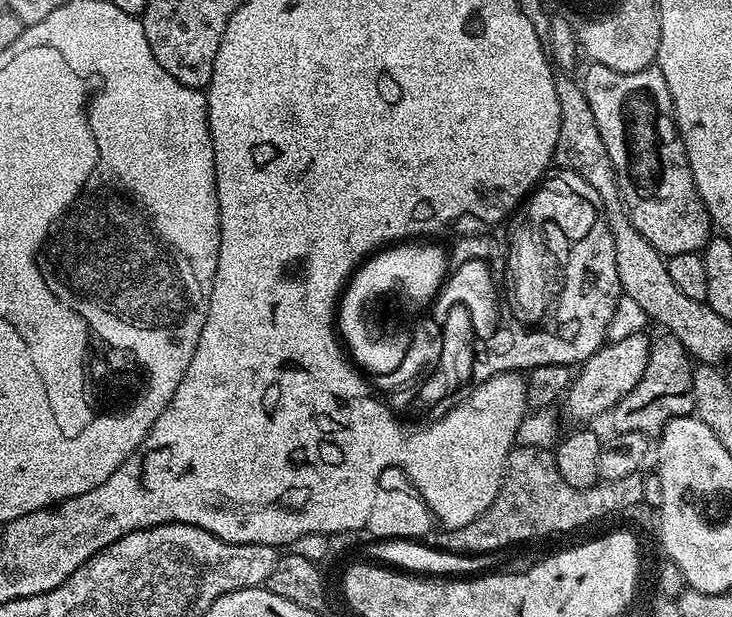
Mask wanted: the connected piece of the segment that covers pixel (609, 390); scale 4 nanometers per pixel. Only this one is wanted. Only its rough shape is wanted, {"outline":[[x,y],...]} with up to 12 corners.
{"outline":[[643,331],[605,343],[566,393],[574,418],[592,418],[646,374]]}

